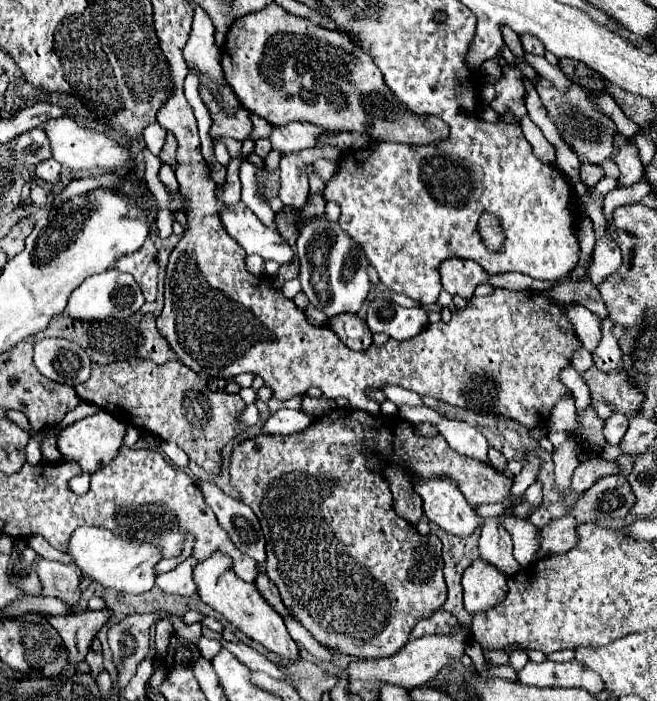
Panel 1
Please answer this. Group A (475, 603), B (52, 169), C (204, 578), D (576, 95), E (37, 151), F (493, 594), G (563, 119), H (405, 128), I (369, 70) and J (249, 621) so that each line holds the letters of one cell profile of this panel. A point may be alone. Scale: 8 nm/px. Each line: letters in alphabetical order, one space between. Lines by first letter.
A F
B
C J
D G
E
H I

